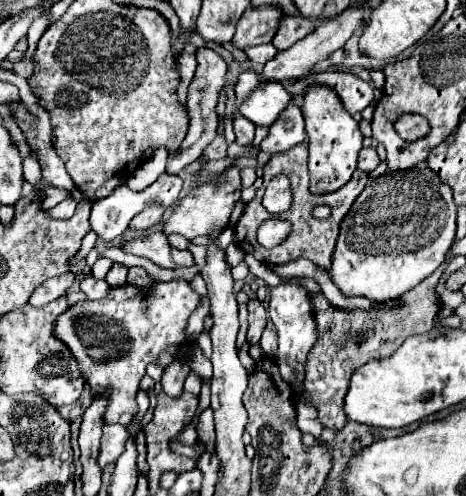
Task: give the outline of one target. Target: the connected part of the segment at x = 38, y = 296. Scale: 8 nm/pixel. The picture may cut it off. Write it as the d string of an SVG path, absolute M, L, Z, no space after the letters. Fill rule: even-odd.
M64 273L60 277L52 277L48 281L44 281L28 299L28 305L46 305L54 299L58 299L60 295L66 293L66 289L72 285L74 277L70 273Z

